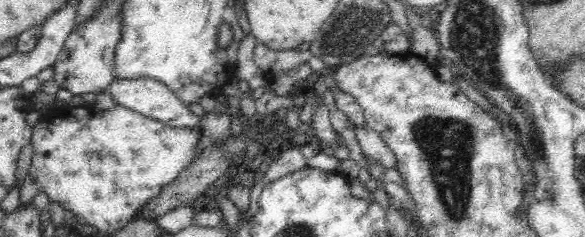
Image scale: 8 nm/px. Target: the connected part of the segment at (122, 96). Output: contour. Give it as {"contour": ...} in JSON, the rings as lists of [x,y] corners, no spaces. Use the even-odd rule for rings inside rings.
{"contour":[[[120,79],[120,81],[113,80],[109,93],[116,104],[127,107],[132,111],[137,111],[144,117],[168,124],[170,128],[190,128],[196,131],[196,133],[200,133],[195,158],[204,155],[204,151],[208,149],[209,142],[201,133],[201,119],[196,116],[188,106],[182,104],[178,96],[176,96],[174,92],[169,91],[160,81],[153,81],[152,79],[132,79],[132,81],[128,79]]]}

